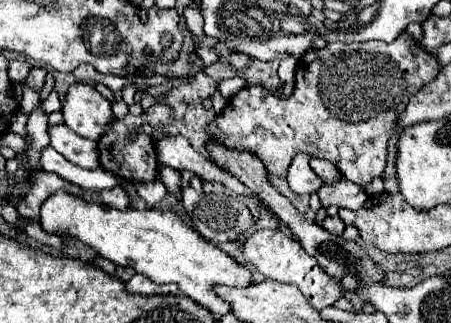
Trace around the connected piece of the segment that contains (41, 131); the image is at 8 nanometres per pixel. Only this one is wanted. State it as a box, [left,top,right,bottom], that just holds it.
[28,103,48,169]

